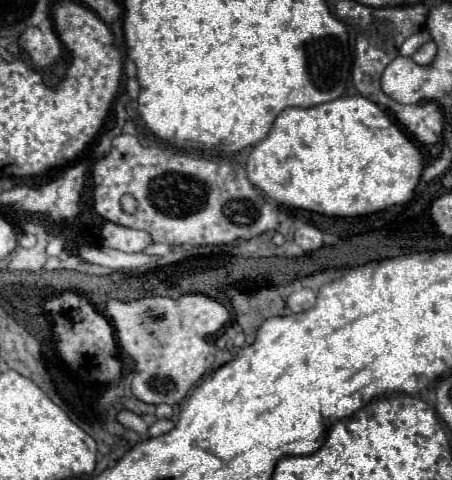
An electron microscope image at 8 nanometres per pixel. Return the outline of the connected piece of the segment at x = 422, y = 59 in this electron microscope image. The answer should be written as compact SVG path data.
M426 42L426 44L412 56L412 60L414 60L416 64L420 64L420 66L428 66L428 64L432 64L434 56L436 56L436 44L434 44L434 42Z

